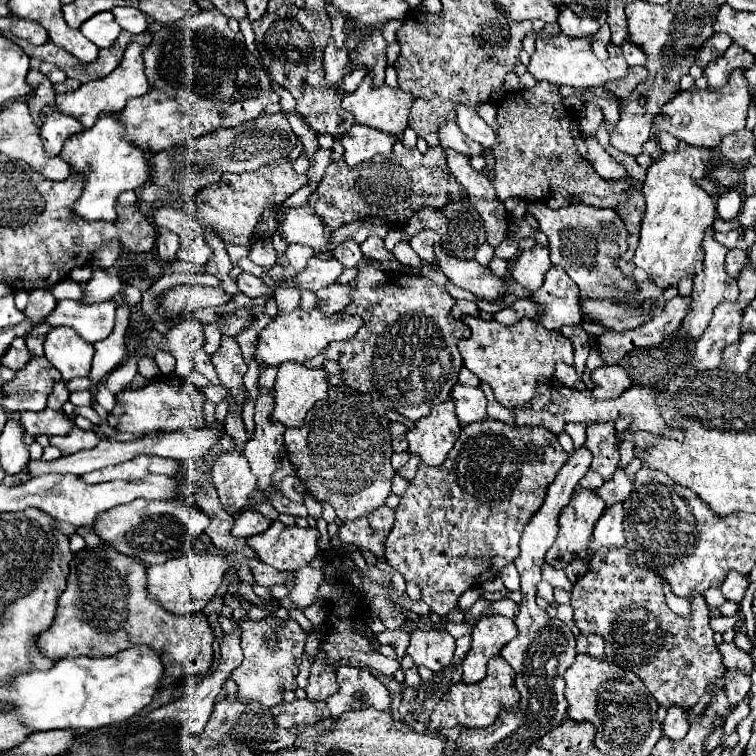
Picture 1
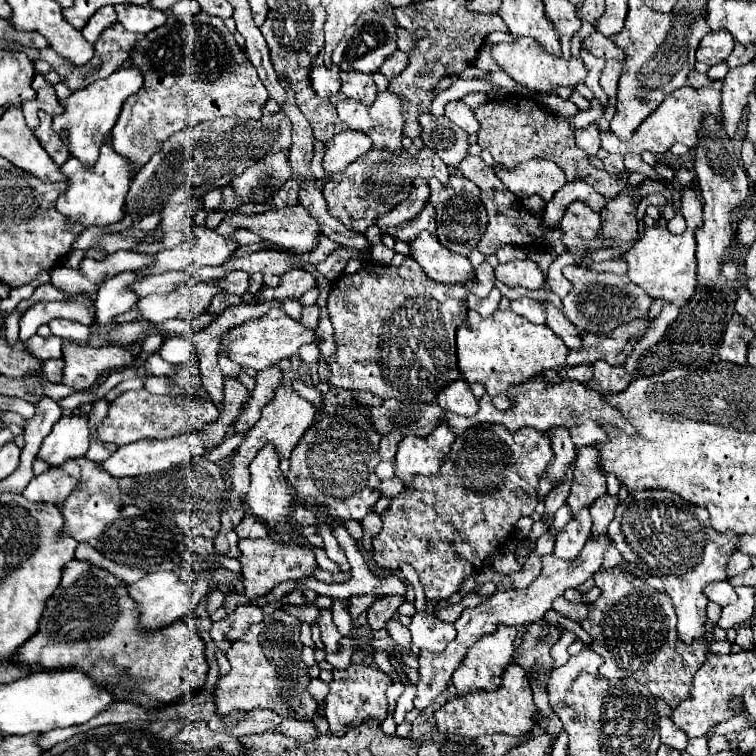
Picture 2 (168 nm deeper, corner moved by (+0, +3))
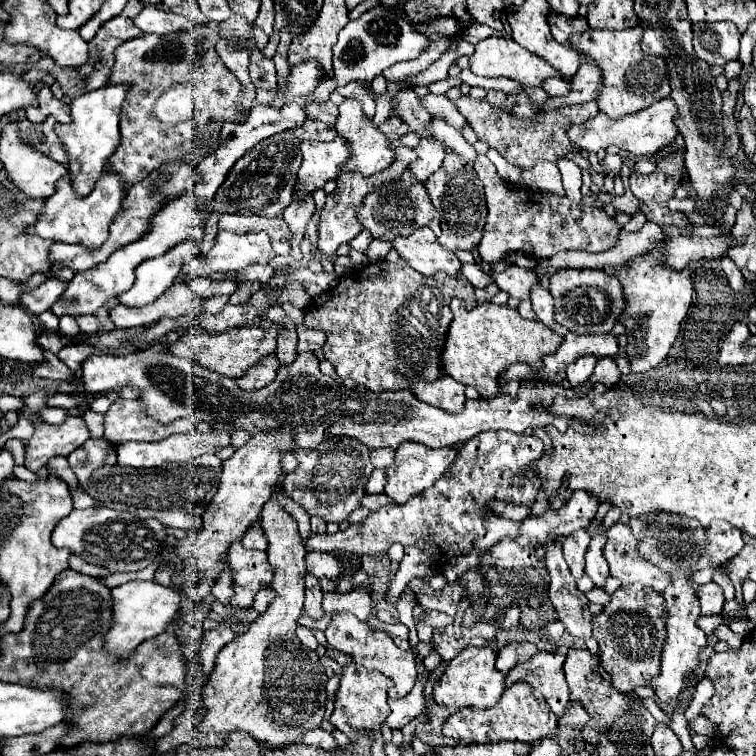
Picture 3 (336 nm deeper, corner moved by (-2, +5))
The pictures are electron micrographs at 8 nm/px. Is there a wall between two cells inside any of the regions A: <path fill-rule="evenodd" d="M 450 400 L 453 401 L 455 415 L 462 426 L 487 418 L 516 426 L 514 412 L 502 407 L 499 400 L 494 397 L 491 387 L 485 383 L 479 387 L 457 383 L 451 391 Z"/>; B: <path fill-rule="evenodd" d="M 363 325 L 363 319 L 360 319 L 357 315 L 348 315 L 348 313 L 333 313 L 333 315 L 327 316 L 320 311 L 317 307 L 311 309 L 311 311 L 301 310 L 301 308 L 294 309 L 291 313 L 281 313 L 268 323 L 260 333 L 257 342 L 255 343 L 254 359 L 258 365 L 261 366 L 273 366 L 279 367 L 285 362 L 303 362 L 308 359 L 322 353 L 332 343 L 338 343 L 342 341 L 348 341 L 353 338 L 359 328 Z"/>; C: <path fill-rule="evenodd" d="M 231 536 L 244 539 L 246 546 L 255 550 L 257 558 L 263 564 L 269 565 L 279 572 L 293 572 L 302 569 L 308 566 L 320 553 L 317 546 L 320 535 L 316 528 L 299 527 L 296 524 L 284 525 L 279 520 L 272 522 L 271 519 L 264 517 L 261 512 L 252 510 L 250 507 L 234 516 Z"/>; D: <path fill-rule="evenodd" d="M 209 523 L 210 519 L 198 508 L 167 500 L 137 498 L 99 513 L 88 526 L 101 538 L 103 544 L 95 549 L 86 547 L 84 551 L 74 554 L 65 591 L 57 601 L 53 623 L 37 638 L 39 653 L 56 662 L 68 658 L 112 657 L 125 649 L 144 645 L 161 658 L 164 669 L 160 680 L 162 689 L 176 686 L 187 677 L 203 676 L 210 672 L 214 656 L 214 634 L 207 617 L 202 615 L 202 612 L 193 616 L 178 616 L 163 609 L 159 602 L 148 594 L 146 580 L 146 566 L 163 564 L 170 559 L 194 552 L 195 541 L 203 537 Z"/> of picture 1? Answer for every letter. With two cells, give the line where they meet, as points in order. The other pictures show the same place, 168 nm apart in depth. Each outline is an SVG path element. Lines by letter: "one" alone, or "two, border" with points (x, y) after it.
A: two, border (480, 386), (486, 398), (485, 411), (488, 417)
B: one
C: two, border (272, 522), (262, 532), (248, 536), (244, 540)
D: two, border (103, 543), (108, 544), (119, 553), (137, 558), (145, 566)

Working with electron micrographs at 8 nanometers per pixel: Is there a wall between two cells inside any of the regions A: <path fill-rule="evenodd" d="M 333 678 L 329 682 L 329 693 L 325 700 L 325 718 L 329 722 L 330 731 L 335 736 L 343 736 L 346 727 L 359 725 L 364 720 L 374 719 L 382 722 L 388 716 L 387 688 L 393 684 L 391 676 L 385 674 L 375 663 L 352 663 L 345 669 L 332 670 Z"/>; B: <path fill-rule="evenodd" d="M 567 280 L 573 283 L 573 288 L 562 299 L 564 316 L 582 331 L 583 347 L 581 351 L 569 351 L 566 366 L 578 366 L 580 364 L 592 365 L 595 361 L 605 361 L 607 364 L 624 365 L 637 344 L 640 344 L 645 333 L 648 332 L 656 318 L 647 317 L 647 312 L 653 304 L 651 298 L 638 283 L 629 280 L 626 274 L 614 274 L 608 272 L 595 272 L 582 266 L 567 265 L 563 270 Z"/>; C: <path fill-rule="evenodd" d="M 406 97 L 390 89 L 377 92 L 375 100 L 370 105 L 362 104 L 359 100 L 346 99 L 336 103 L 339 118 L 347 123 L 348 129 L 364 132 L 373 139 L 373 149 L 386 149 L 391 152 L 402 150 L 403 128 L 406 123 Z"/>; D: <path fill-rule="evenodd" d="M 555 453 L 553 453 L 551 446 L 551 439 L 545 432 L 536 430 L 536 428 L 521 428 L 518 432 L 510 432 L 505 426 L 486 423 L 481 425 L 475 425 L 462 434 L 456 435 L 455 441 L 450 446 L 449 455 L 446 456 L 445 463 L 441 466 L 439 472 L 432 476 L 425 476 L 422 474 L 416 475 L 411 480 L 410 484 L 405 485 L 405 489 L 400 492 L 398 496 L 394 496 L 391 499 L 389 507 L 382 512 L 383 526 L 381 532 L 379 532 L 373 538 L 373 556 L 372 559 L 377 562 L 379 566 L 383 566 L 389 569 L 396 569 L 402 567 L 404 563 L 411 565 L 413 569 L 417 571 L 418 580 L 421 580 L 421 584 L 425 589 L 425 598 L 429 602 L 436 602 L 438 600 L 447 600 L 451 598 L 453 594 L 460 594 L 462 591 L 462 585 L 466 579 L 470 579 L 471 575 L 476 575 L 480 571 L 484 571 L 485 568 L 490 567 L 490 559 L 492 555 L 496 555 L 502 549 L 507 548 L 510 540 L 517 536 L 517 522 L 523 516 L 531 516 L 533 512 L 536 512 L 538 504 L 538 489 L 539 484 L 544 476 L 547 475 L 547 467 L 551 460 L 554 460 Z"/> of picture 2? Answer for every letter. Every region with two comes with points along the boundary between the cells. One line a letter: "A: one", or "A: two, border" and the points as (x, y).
A: one
B: two, border (646, 317), (632, 319), (608, 332), (586, 330), (583, 332)
C: one
D: one

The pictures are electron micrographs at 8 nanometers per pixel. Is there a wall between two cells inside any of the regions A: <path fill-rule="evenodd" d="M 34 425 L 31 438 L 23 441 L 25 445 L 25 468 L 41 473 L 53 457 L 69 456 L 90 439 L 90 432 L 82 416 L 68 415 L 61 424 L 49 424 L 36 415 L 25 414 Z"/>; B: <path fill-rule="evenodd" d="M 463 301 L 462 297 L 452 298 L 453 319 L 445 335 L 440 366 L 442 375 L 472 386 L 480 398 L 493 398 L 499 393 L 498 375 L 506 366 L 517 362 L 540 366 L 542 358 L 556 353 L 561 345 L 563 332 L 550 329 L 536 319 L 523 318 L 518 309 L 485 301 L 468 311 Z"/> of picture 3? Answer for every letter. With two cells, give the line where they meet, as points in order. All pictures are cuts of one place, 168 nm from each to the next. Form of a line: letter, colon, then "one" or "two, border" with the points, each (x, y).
A: one
B: one

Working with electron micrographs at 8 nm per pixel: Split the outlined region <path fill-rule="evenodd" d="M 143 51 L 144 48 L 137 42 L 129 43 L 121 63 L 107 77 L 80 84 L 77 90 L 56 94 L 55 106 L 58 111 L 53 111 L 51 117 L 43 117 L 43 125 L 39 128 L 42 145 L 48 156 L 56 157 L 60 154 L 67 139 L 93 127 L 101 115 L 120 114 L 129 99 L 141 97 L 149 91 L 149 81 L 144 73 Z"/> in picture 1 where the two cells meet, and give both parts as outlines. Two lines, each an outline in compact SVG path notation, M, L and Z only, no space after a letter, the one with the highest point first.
M137 42L129 43L121 63L107 77L80 84L77 90L56 94L55 106L64 115L78 119L84 129L95 125L97 118L104 114L120 114L131 98L141 97L149 91L149 81L144 73L142 53L144 48Z
M53 111L51 117L43 117L43 125L40 125L39 135L46 154L56 157L62 151L62 147L76 133L84 131L83 124L78 119Z

